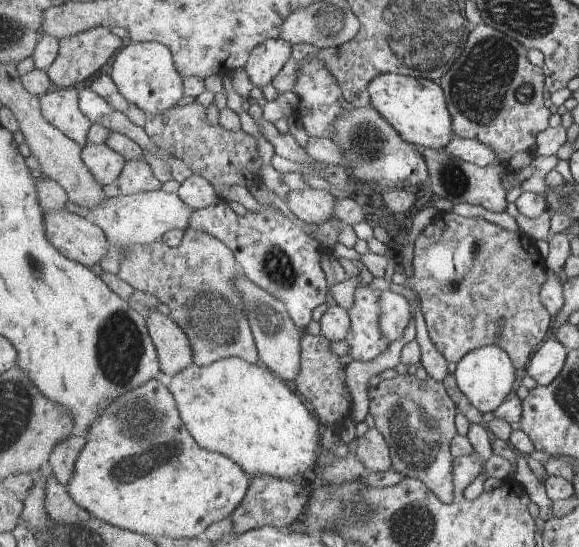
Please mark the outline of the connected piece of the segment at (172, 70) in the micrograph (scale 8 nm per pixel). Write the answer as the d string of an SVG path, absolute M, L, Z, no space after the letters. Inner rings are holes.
M157 41L130 42L117 53L110 76L119 92L146 115L159 116L177 107L185 95L184 77L176 67L172 49Z

